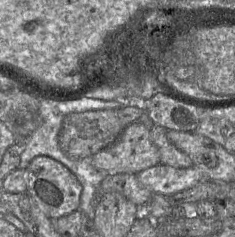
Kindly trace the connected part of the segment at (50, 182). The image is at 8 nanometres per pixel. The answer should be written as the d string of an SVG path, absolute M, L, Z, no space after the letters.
M36 156L25 171L26 192L49 218L79 209L82 185L65 165L49 156Z

